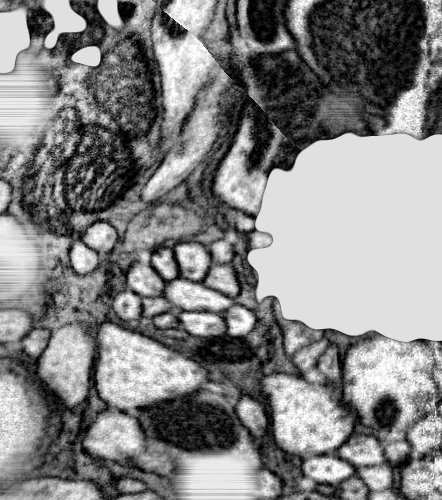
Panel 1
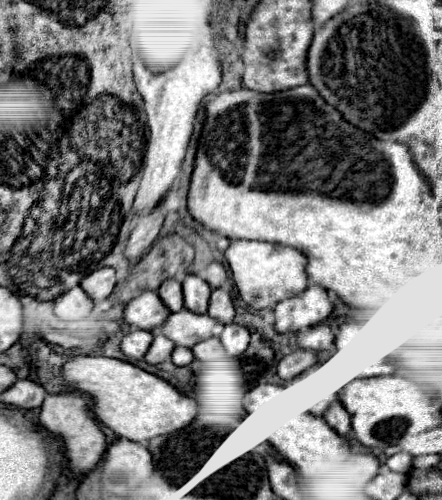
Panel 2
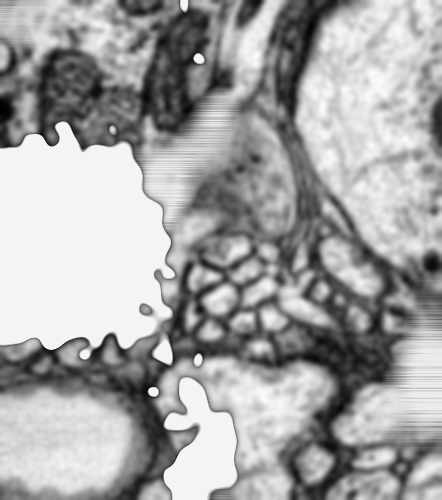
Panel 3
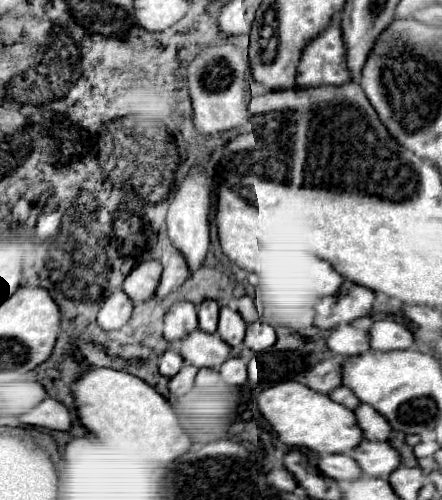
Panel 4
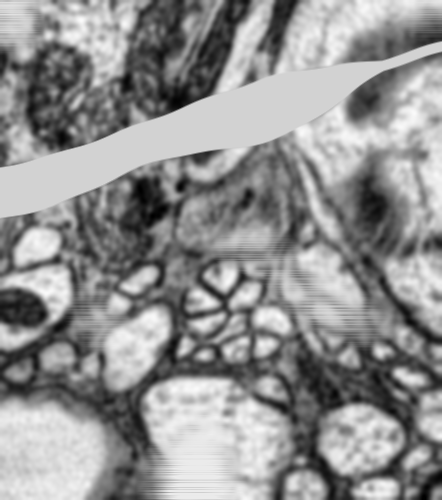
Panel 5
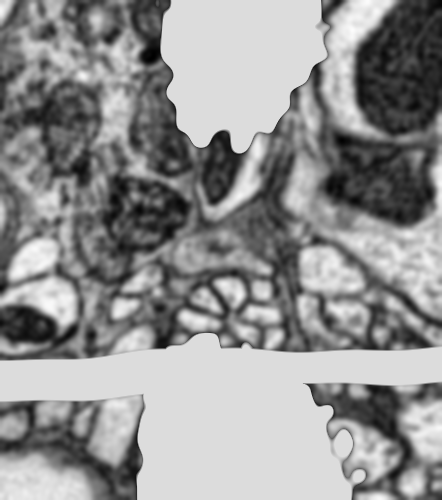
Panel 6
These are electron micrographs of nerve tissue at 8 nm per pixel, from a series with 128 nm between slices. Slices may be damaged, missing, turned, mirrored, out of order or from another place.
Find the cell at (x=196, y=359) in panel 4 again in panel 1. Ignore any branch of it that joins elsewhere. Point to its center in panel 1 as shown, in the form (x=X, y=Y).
(x=189, y=295)

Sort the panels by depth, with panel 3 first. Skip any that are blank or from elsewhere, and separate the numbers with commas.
3, 5, 6, 1, 2, 4

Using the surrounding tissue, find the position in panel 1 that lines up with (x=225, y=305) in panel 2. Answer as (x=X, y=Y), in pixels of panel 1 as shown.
(x=224, y=281)

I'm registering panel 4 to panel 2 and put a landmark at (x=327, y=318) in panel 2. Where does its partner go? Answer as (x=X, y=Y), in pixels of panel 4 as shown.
(x=373, y=323)

